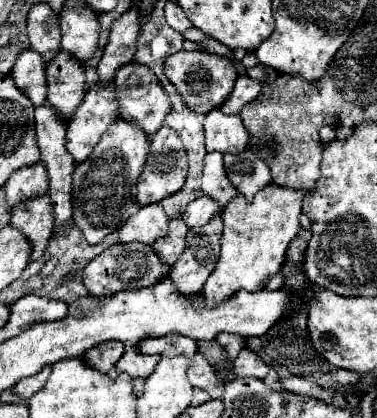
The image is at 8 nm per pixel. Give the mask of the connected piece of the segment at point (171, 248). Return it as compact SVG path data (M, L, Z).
M178 213L176 217L170 219L170 227L168 227L168 235L158 239L152 249L160 255L160 259L172 267L176 263L176 259L180 257L180 253L184 251L186 245L186 233L188 233L188 225L184 225L182 221L182 213Z

